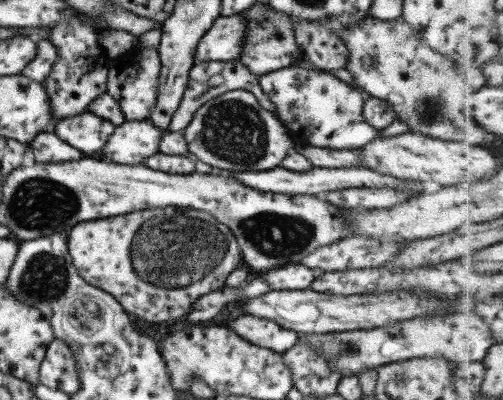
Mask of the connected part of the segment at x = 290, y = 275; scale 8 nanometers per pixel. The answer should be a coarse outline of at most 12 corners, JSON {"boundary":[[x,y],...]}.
{"boundary":[[298,264],[266,272],[270,289],[303,290],[314,270]]}

